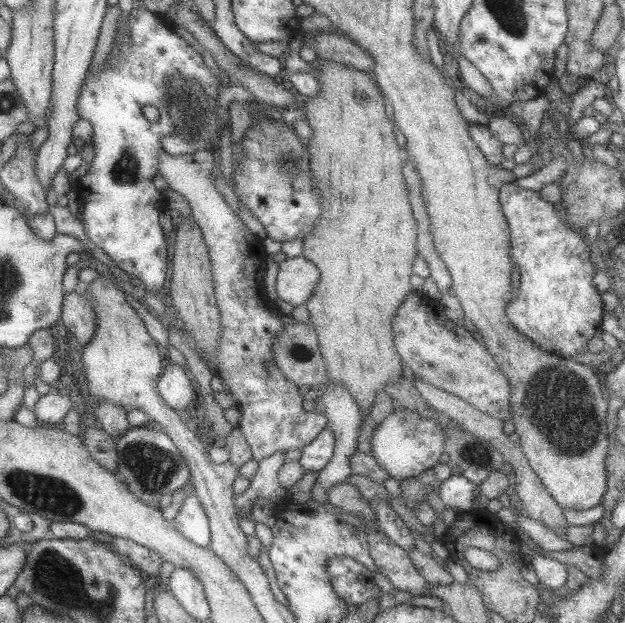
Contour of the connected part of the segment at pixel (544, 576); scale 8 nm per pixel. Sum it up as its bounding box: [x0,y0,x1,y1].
[528,554,567,589]

